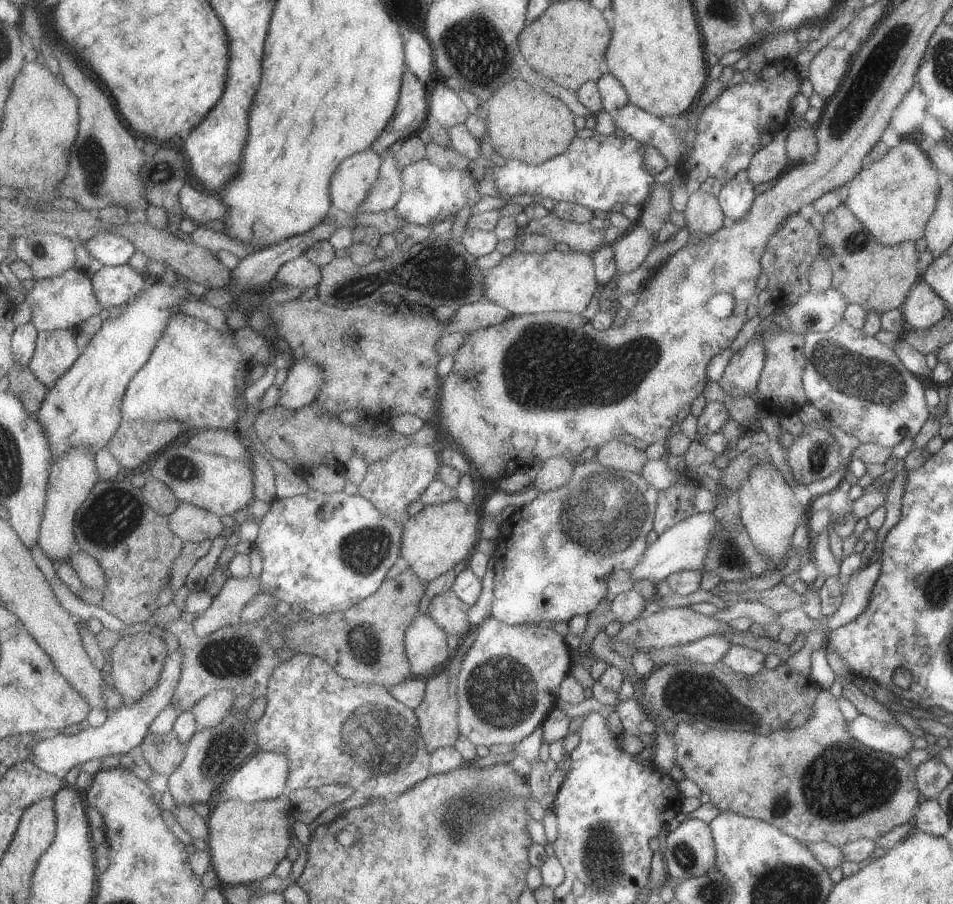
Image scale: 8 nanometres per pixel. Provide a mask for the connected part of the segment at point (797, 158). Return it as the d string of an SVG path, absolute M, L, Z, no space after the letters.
M796 127L786 137L789 162L795 164L812 163L816 160L818 142L815 127Z

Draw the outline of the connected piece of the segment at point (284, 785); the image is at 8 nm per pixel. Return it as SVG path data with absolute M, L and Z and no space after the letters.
M260 749L241 767L236 776L221 788L217 803L234 799L252 804L276 800L288 792L290 776L292 776L292 764L284 752L280 754L280 752L268 752Z

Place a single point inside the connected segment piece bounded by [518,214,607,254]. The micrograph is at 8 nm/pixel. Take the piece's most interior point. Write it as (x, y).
(584, 237)

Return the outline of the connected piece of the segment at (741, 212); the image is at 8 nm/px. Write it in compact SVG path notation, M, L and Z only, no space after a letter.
M742 176L723 185L717 198L725 216L735 221L742 220L748 214L756 194L752 184Z

